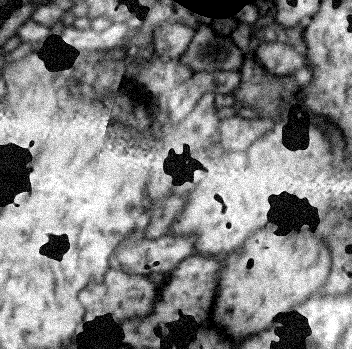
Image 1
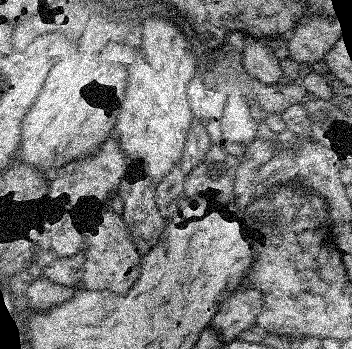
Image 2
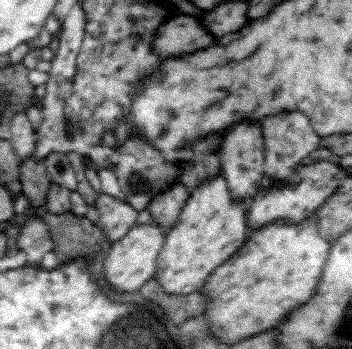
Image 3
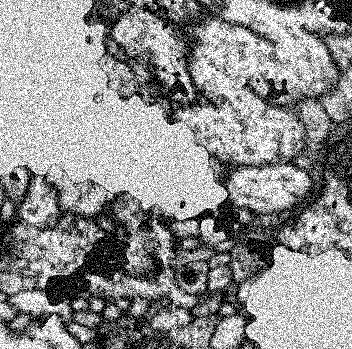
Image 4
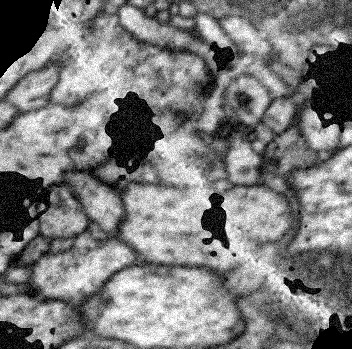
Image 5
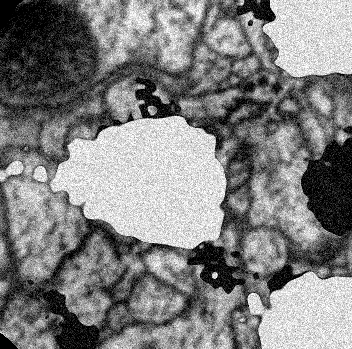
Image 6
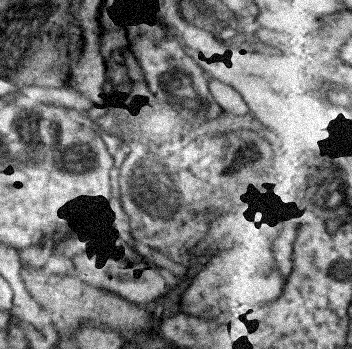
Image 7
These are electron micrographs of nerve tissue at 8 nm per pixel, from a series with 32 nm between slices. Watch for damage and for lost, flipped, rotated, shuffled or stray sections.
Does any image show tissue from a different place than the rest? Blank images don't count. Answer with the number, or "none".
7

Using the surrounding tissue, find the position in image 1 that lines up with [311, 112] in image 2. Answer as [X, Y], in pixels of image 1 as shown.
[224, 65]

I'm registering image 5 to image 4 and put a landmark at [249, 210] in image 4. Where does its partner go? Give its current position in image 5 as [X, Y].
[260, 186]

